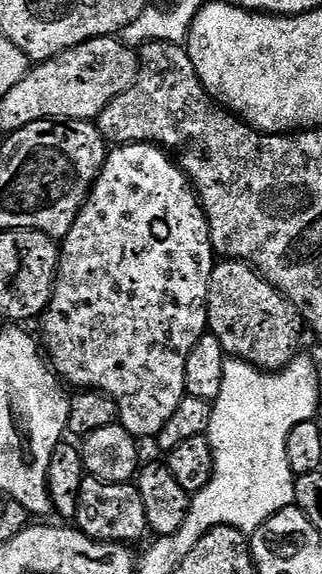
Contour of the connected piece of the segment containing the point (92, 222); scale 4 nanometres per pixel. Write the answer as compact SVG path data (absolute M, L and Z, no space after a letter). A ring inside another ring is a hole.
M120 144L112 147L108 151L107 160L103 163L101 174L96 178L94 186L87 194L83 209L77 214L69 234L62 237L61 240L59 266L55 274L52 298L41 317L41 323L43 323L41 344L49 357L50 367L68 385L70 385L69 383L76 384L74 387L79 390L103 392L111 398L119 411L118 423L122 424L125 430L129 430L131 436L136 438L158 437L165 422L169 422L169 418L173 418L177 406L181 406L183 397L187 395L185 362L189 358L193 346L197 346L197 342L208 331L207 295L209 294L211 271L214 270L216 263L217 257L211 246L207 216L203 212L203 206L200 204L198 196L195 195L195 189L192 188L190 180L187 179L187 175L178 163L162 147L153 144Z

